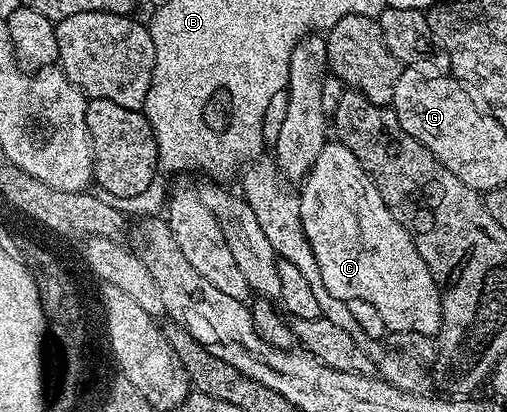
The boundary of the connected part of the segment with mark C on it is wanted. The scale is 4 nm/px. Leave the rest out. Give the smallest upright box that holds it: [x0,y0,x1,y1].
[311,140,441,336]

